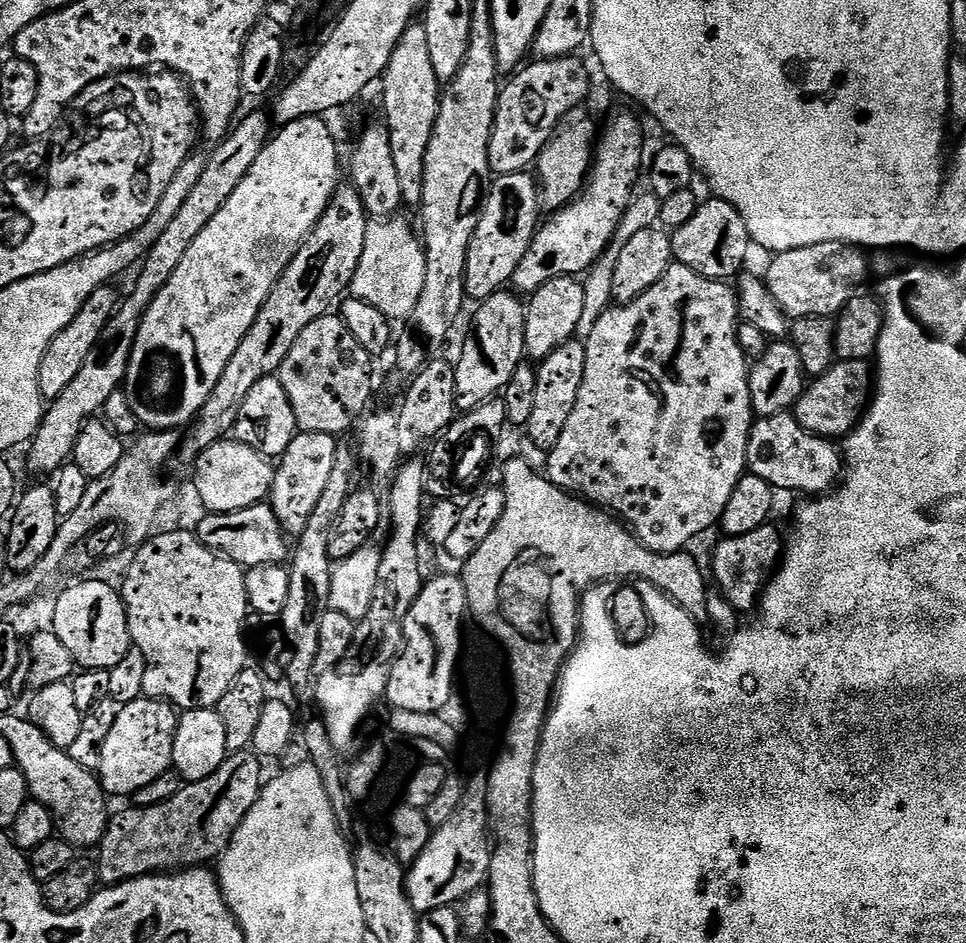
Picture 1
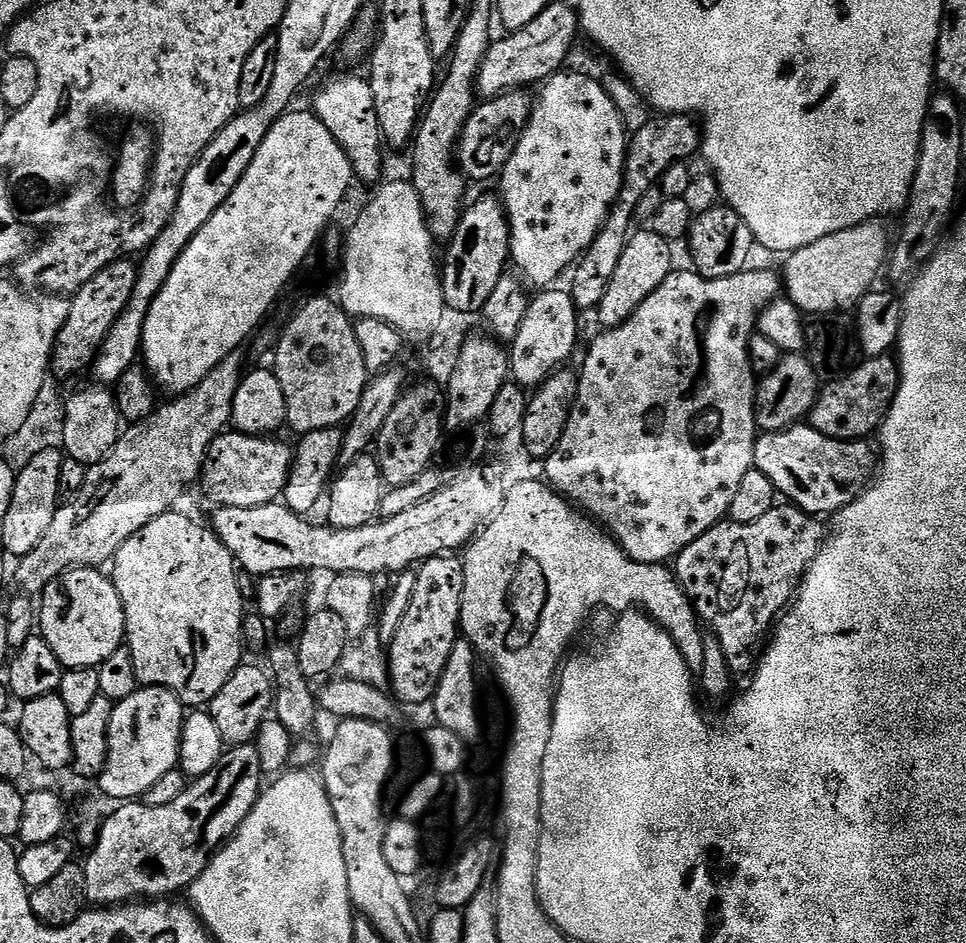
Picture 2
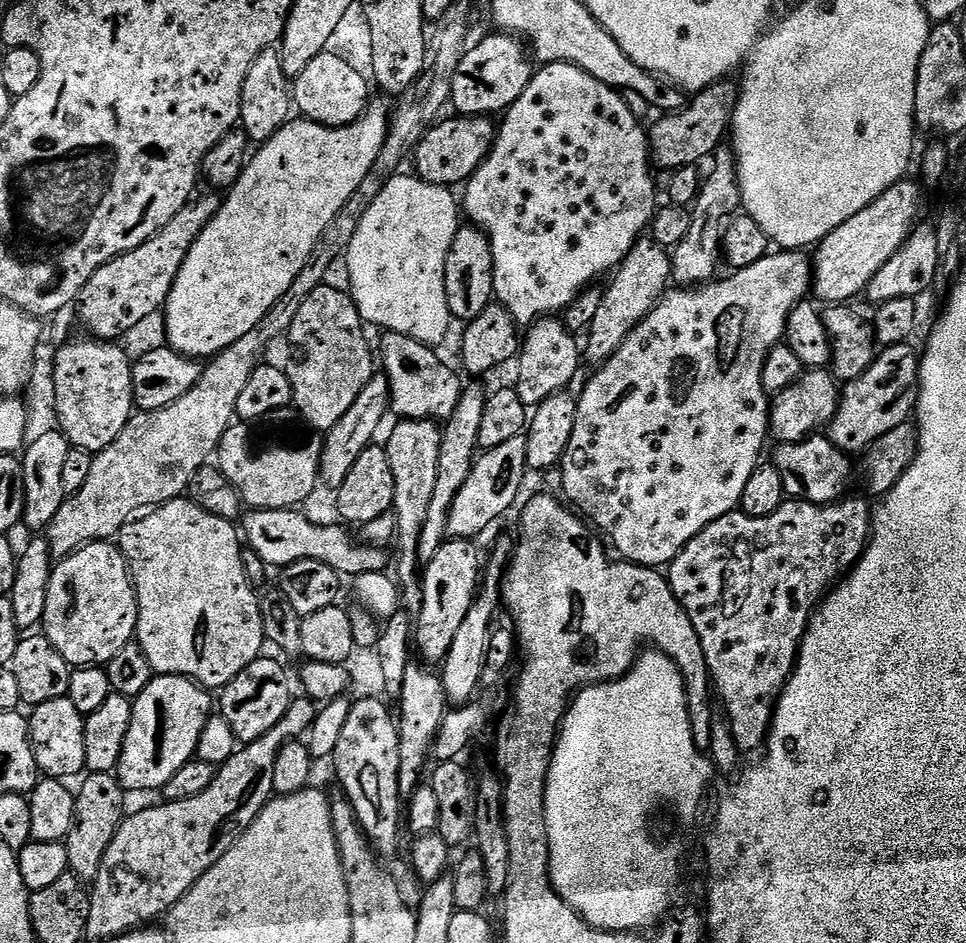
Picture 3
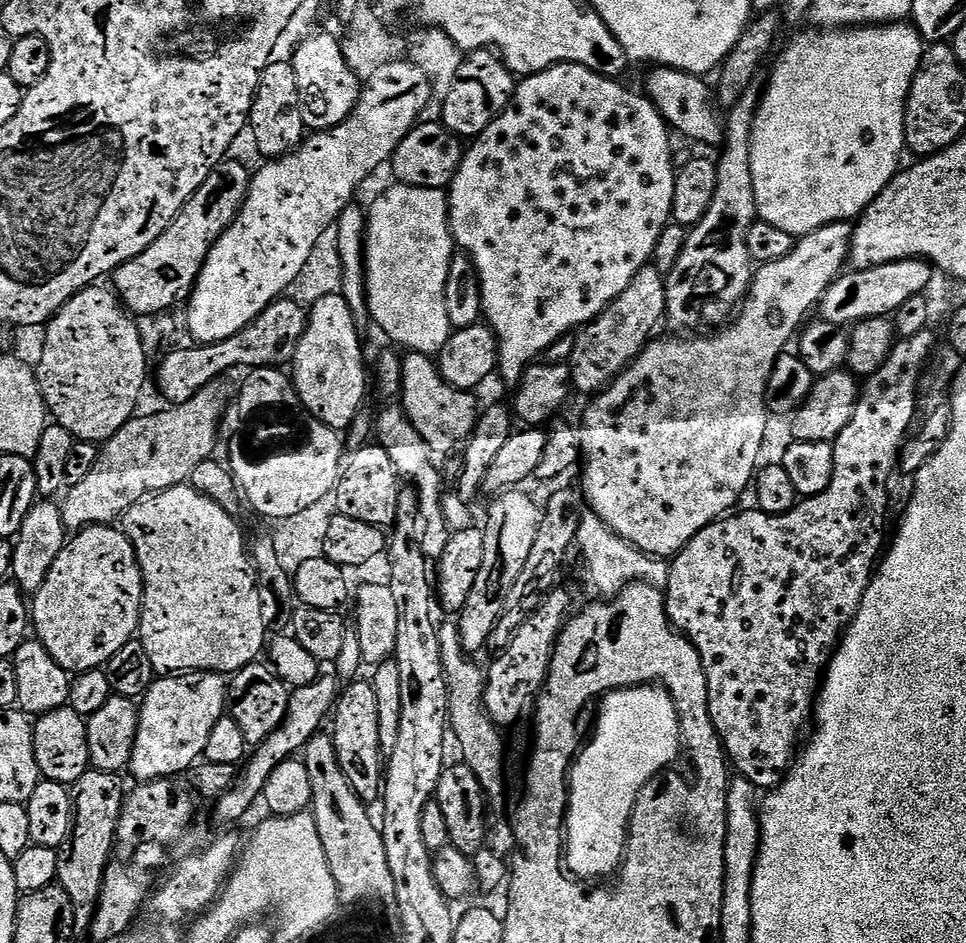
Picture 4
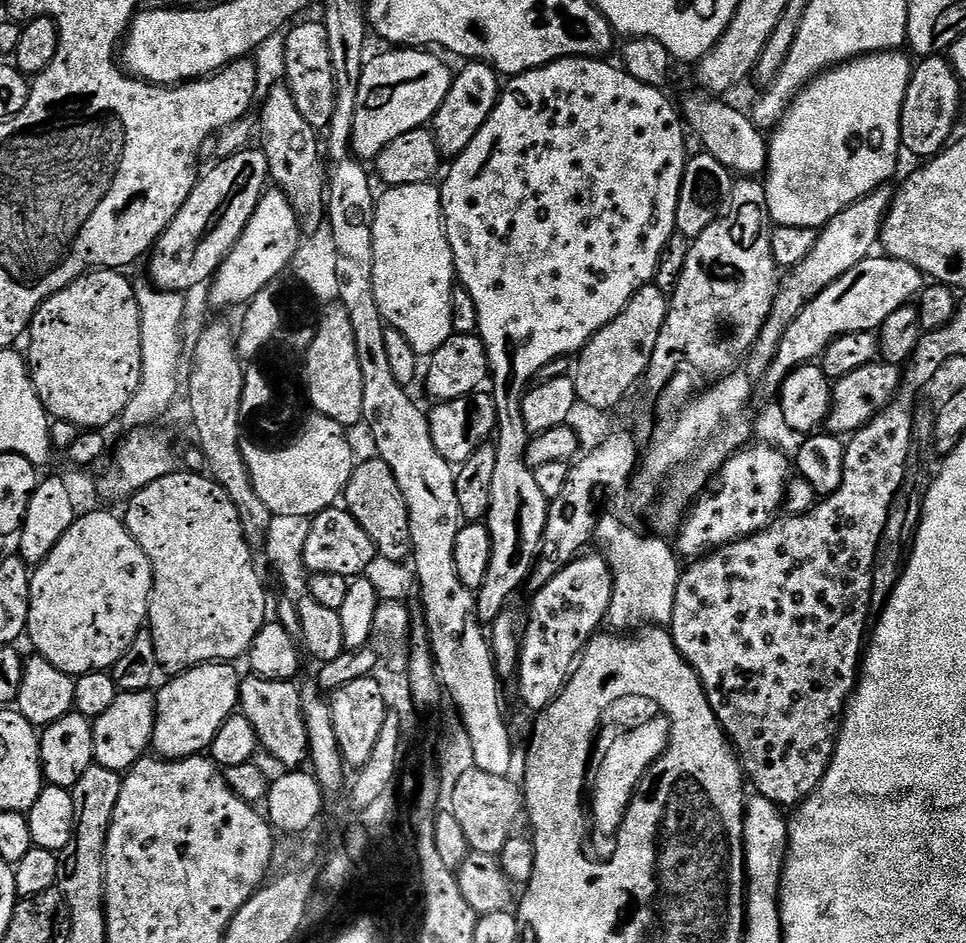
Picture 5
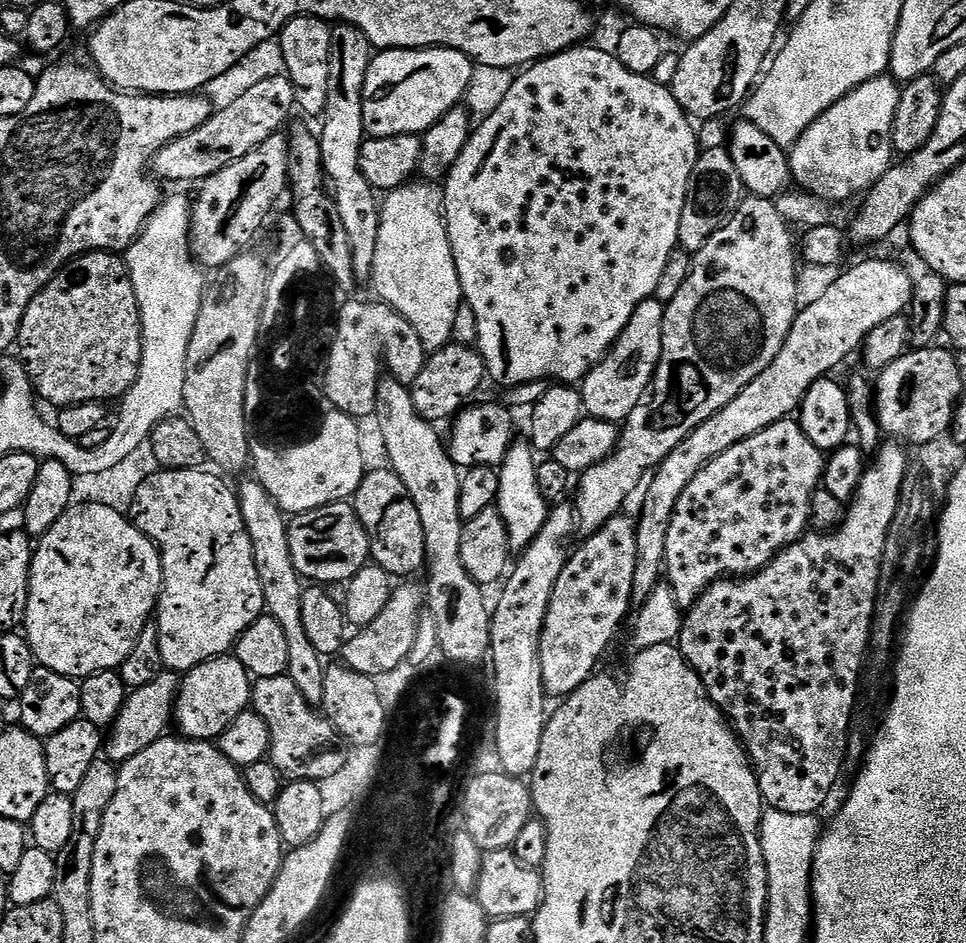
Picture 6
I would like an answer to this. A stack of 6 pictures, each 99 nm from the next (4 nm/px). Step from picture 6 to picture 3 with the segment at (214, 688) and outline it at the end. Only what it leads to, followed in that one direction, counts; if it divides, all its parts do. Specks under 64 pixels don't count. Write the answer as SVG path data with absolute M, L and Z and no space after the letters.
M157 676L138 698L138 703L132 710L130 730L126 734L126 742L122 746L118 779L125 793L144 792L147 788L163 789L164 785L184 766L194 760L197 755L199 738L202 737L203 728L214 712L214 700L207 691L201 688L194 680L187 680L184 676Z

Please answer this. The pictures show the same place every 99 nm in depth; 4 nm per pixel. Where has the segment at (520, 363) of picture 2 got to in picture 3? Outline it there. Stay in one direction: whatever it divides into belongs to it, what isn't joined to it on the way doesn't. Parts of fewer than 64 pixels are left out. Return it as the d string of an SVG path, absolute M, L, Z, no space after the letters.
M541 318L527 329L518 353L520 373L516 376L514 389L524 404L535 406L556 392L563 392L577 379L582 360L582 348L576 345L577 337L569 332L563 319Z

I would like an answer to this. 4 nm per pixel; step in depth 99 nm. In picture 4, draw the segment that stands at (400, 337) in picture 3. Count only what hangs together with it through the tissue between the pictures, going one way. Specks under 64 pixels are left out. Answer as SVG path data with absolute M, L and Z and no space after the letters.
M408 352L401 366L402 407L408 420L433 453L452 452L476 430L478 408L471 391L455 388L440 373L439 363L423 352Z

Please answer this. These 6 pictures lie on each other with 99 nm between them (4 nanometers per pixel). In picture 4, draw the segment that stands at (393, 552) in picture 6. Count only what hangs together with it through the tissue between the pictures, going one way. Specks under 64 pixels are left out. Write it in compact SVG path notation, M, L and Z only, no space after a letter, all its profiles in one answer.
M369 442L343 465L340 480L336 483L335 511L346 518L369 523L370 526L387 529L398 518L399 496L402 491L402 477L394 466L390 454L379 443Z

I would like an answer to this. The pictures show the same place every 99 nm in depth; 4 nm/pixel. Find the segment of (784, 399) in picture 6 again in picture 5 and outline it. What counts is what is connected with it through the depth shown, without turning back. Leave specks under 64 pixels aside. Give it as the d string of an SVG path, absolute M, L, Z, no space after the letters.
M885 256L864 259L805 304L787 327L772 363L761 377L765 392L777 395L791 371L819 359L826 346L837 337L846 333L877 331L890 314L913 301L923 288L923 273L908 262Z

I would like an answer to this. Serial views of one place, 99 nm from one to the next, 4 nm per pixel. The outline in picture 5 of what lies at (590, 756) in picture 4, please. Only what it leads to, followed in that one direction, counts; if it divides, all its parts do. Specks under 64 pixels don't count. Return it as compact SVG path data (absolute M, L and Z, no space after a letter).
M662 716L646 722L628 734L618 737L607 750L598 774L594 776L592 787L594 794L590 796L590 814L594 816L597 830L604 836L613 837L620 829L629 802L635 796L636 788L644 773L668 747L671 728L667 719Z

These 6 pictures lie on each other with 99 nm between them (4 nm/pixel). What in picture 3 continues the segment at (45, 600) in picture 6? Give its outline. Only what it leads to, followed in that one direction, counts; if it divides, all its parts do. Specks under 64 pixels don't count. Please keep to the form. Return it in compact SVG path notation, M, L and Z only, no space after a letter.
M95 540L93 544L76 549L71 556L67 556L53 567L49 589L46 590L42 632L70 666L86 668L107 665L108 661L114 658L114 654L122 650L122 646L133 643L136 619L139 617L140 606L136 602L136 590L132 586L128 560L115 543Z

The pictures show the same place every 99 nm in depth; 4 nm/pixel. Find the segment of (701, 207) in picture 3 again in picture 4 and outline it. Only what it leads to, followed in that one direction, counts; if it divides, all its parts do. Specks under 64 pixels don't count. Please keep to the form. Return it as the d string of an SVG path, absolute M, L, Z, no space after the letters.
M752 86L747 89L727 113L723 152L716 162L718 189L714 200L703 219L689 231L682 258L678 258L674 270L666 276L666 316L680 328L696 328L699 324L723 325L733 315L732 307L743 301L752 285L754 261L748 249L748 232L759 217L752 164L752 134L761 99L756 90Z

